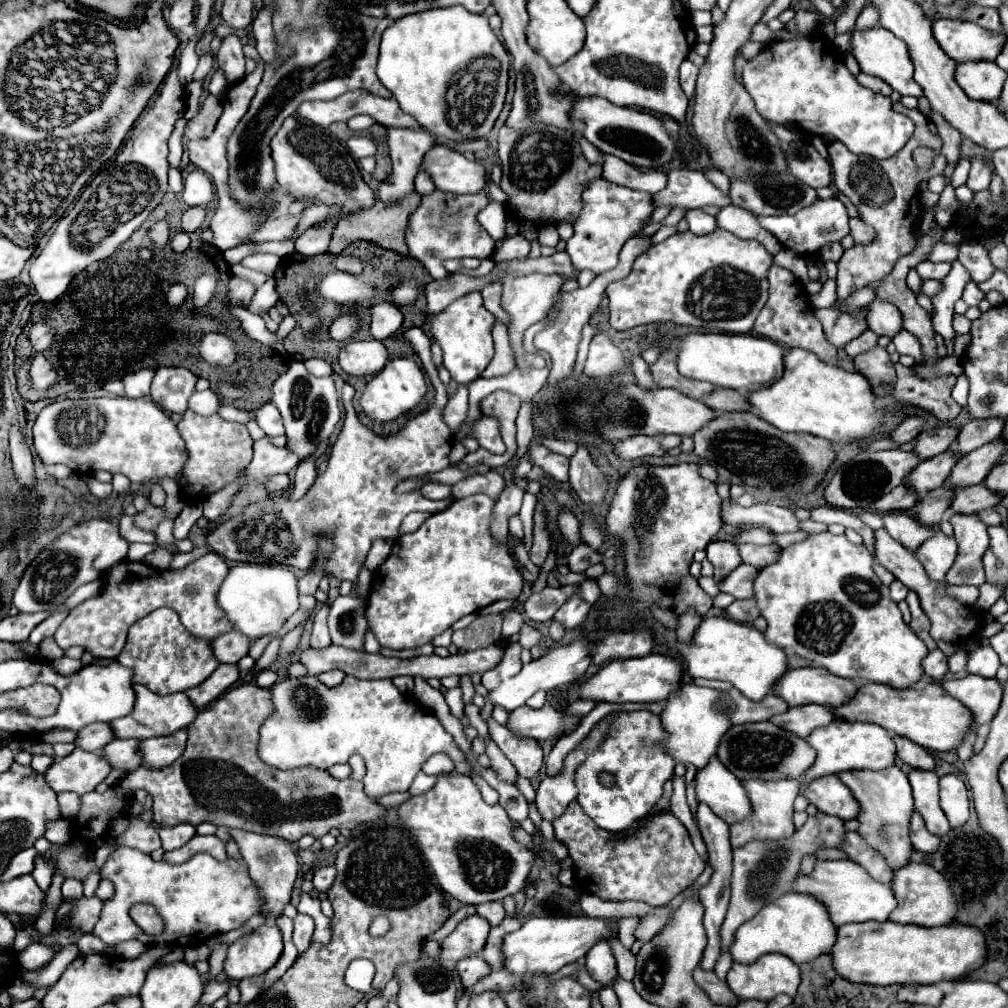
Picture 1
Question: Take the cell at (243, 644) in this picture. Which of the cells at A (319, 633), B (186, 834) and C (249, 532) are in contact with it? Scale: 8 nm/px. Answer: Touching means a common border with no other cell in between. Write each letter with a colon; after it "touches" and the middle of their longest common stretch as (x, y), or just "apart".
A: apart
B: apart
C: apart

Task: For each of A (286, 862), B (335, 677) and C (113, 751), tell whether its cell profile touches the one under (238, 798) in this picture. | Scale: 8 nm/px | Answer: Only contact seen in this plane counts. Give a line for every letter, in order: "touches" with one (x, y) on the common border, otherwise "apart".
A: touches (260, 833)
B: apart
C: touches (133, 769)

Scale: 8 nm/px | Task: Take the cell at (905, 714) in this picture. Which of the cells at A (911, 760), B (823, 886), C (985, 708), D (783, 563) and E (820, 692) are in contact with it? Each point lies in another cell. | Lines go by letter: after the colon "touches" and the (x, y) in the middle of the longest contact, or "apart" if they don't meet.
A: touches (914, 741)
B: apart
C: touches (961, 702)
D: touches (887, 685)
E: touches (849, 701)

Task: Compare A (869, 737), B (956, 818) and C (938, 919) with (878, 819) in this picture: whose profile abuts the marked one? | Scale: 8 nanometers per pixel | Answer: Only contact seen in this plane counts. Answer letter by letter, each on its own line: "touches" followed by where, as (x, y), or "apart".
A: touches (867, 768)
B: apart
C: touches (902, 866)

